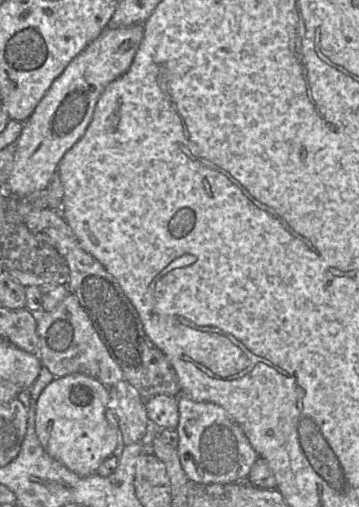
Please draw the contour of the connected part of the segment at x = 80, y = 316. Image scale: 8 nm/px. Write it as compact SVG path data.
M68 292L52 311L35 314L39 337L39 358L55 377L80 373L97 379L105 387L113 387L123 380L119 365L109 354L77 297Z

